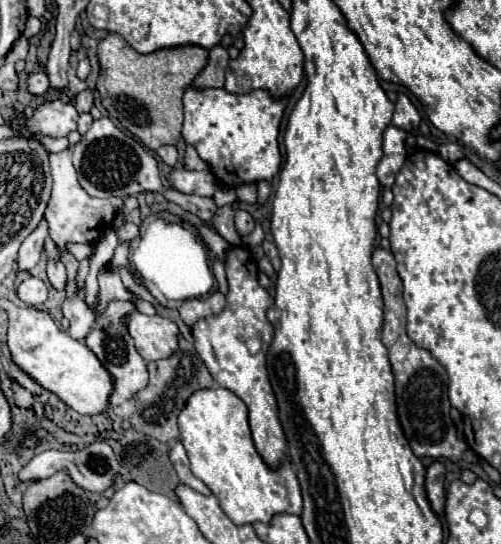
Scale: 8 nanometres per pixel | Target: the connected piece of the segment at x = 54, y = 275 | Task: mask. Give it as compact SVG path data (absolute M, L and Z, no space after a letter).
M49 259L47 261L47 277L55 289L63 289L67 283L67 273L65 273L63 263L57 259Z

